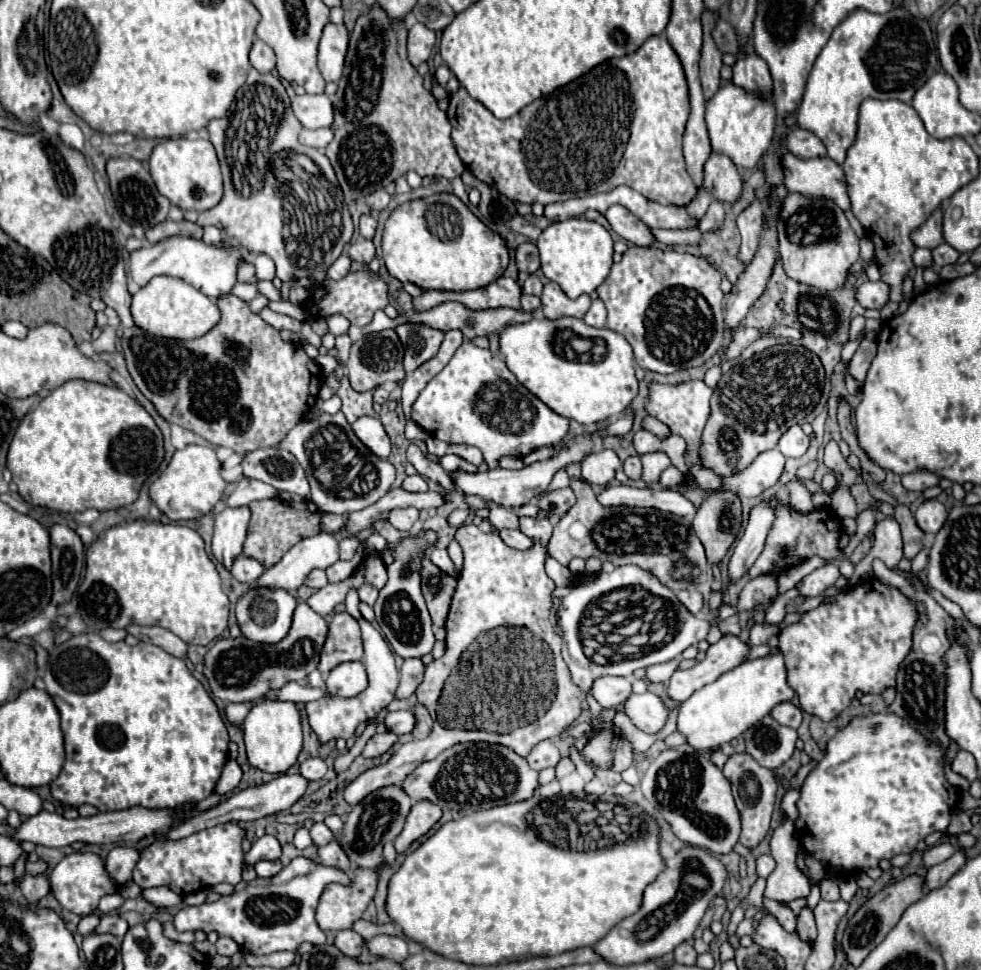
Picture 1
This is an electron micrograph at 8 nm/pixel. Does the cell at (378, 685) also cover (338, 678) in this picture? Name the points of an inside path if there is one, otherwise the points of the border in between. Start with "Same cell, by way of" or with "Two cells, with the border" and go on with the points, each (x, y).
Two cells, with the border (327, 694), (339, 696), (342, 698), (353, 698), (359, 695), (359, 693), (362, 693), (368, 687), (369, 684), (366, 664), (364, 664), (362, 661)

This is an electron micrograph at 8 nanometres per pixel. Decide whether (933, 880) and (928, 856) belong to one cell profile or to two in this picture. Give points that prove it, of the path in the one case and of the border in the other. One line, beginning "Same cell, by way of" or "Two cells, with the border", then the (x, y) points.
Two cells, with the border (929, 869), (933, 867), (933, 865), (943, 863), (943, 861), (946, 861), (947, 859), (949, 859), (949, 857), (952, 857), (957, 851)

